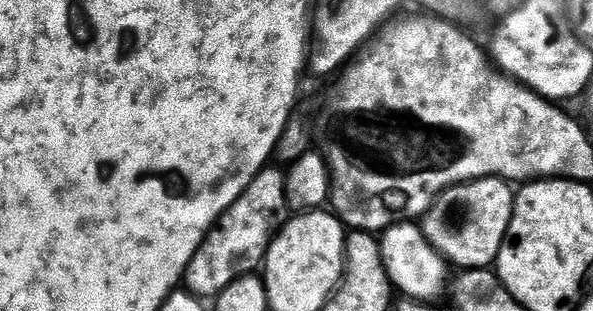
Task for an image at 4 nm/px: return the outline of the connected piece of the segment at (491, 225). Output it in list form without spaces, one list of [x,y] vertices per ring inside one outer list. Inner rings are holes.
[[[475,178],[473,182],[449,186],[423,215],[424,238],[445,263],[460,266],[456,268],[482,270],[491,267],[510,228],[513,201],[513,187],[502,178]]]

